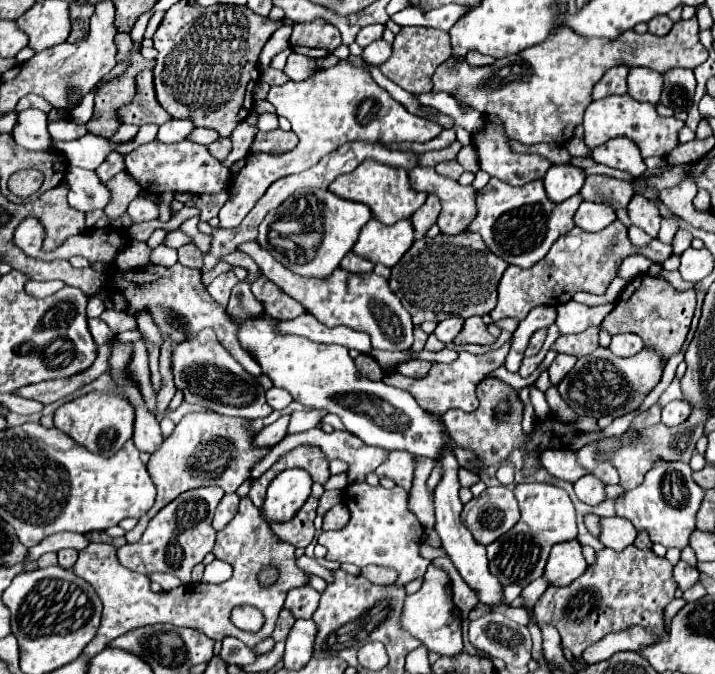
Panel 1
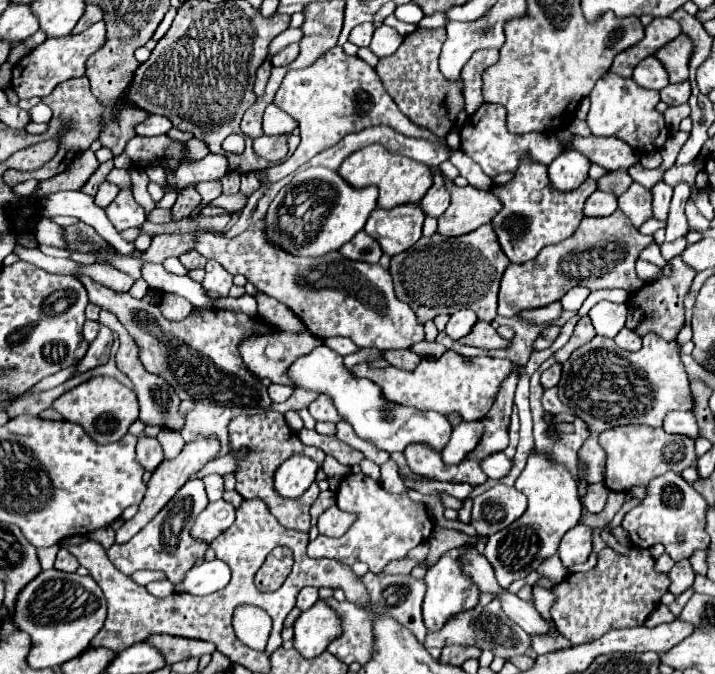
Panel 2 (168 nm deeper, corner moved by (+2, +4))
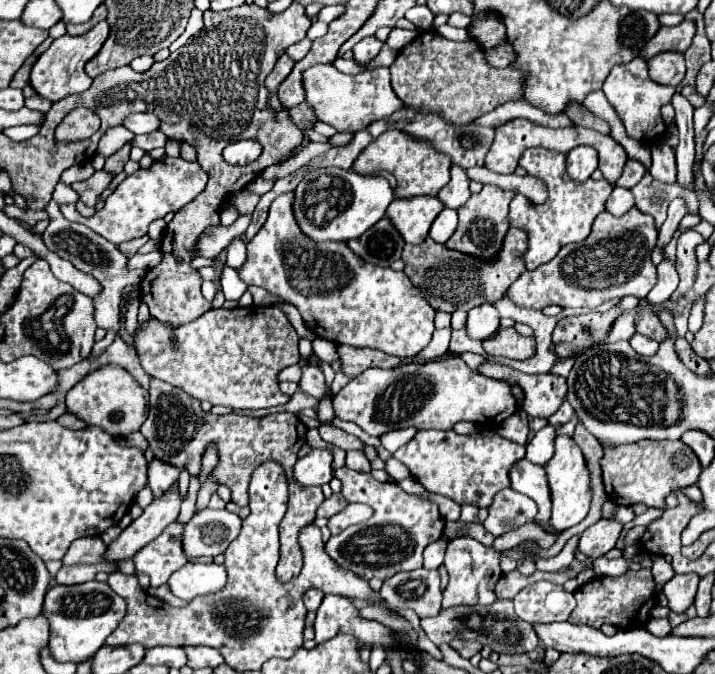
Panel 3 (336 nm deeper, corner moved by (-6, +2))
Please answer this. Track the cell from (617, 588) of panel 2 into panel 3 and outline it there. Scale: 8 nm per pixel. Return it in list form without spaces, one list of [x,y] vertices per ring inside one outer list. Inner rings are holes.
[[[648,568],[642,570],[628,570],[624,576],[604,576],[588,582],[586,586],[578,588],[576,608],[570,614],[570,624],[586,624],[590,628],[600,628],[602,624],[612,624],[616,628],[640,628],[648,622],[650,610],[654,606],[654,578]]]

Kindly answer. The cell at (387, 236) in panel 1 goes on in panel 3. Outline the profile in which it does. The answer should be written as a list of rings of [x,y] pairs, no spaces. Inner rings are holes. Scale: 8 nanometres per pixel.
[[[412,196],[412,198],[396,198],[386,216],[398,226],[398,232],[408,244],[418,244],[428,236],[430,224],[444,210],[444,204],[438,196]]]

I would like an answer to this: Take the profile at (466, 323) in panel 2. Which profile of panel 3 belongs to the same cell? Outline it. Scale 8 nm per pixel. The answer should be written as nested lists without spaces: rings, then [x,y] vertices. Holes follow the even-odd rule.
[[[482,304],[482,306],[476,306],[474,310],[468,312],[466,330],[472,338],[484,340],[486,336],[496,332],[498,328],[500,328],[500,314],[494,304]]]

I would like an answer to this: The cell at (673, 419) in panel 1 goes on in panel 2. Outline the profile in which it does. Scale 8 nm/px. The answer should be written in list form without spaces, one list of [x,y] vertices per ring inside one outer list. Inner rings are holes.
[[[680,410],[668,412],[662,428],[670,434],[684,434],[690,438],[698,438],[698,426],[692,412],[680,412]]]

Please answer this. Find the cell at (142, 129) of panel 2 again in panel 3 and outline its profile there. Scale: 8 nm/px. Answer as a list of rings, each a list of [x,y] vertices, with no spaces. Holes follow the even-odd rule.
[[[148,112],[128,114],[122,124],[134,134],[150,134],[158,130],[158,118],[154,118],[154,114],[148,114]]]

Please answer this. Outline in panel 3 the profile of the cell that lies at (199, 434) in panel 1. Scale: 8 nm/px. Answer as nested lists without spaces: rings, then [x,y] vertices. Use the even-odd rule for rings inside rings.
[[[174,486],[170,494],[156,498],[140,518],[136,518],[112,544],[108,544],[104,558],[110,562],[134,558],[136,552],[140,552],[146,544],[158,538],[162,530],[178,518],[178,512],[180,512],[180,496],[178,486]]]

